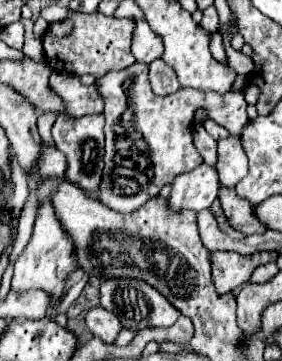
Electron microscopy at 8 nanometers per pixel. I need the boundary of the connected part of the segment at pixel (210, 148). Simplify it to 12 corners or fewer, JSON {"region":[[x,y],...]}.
{"region":[[195,127],[193,139],[199,155],[209,165],[217,163],[217,141]]}

